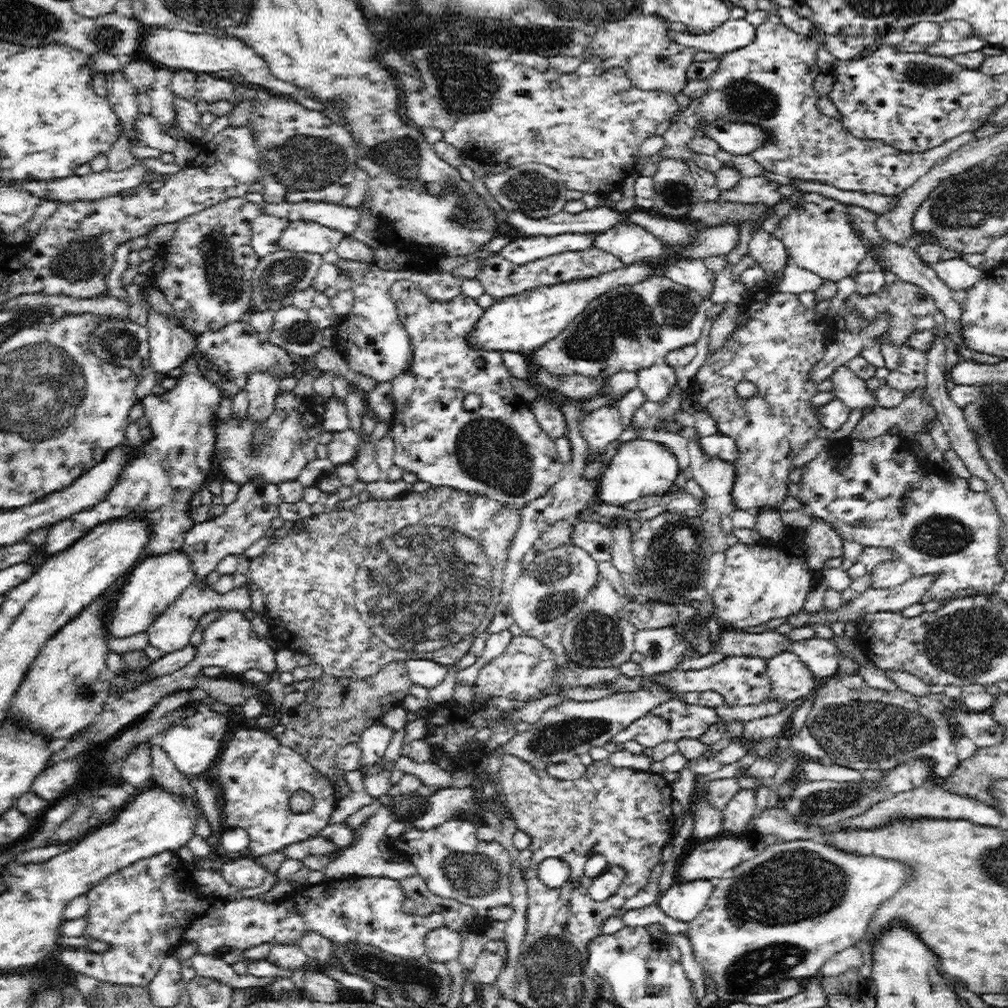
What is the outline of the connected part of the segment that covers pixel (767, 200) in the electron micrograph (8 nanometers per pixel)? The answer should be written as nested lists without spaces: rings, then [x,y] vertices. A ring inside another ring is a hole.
[[[742,177],[732,190],[720,190],[718,200],[748,204],[760,203],[772,207],[784,200],[784,196],[778,191],[778,186],[780,186],[778,182],[767,177]]]

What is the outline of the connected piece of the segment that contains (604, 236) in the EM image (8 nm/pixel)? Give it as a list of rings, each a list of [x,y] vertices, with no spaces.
[[[634,223],[615,224],[594,238],[594,247],[618,255],[625,265],[660,260],[667,249],[658,237]]]

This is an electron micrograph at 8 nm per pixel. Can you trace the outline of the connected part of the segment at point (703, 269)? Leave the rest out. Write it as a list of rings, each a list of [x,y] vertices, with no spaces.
[[[673,260],[672,264],[664,270],[663,276],[686,286],[702,299],[710,299],[714,291],[714,280],[716,280],[714,274],[704,265],[704,261]]]

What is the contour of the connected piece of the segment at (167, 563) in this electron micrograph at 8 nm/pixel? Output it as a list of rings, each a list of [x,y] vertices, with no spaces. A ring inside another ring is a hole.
[[[183,549],[178,553],[168,553],[166,556],[153,557],[138,563],[128,578],[128,584],[122,588],[120,598],[109,611],[104,633],[108,638],[126,639],[148,631],[156,617],[160,616],[195,578],[191,559]]]

